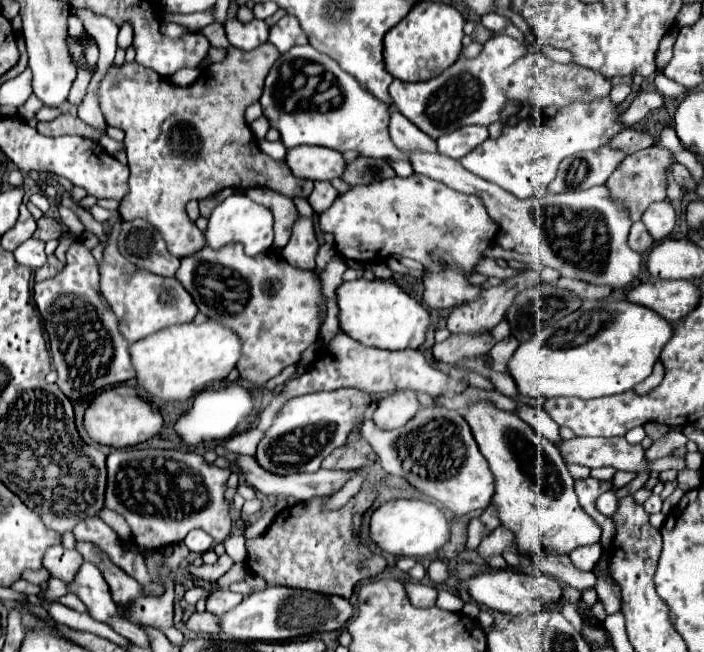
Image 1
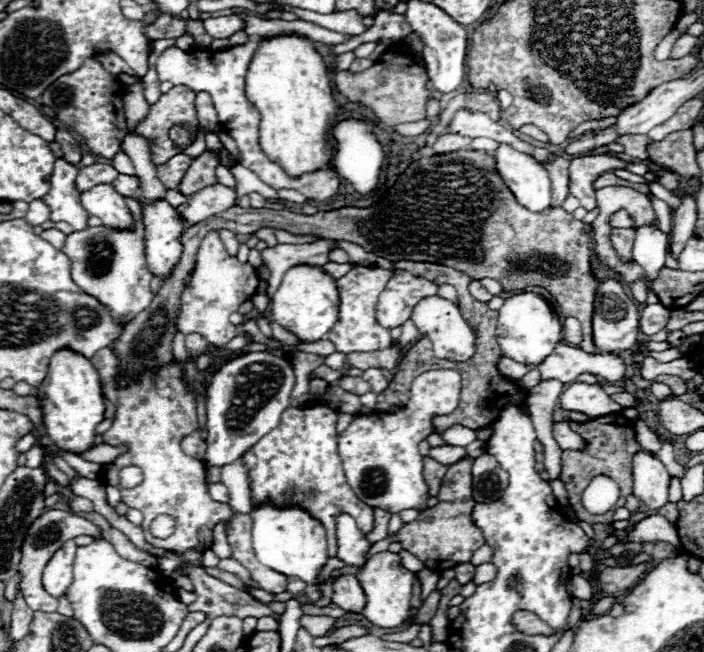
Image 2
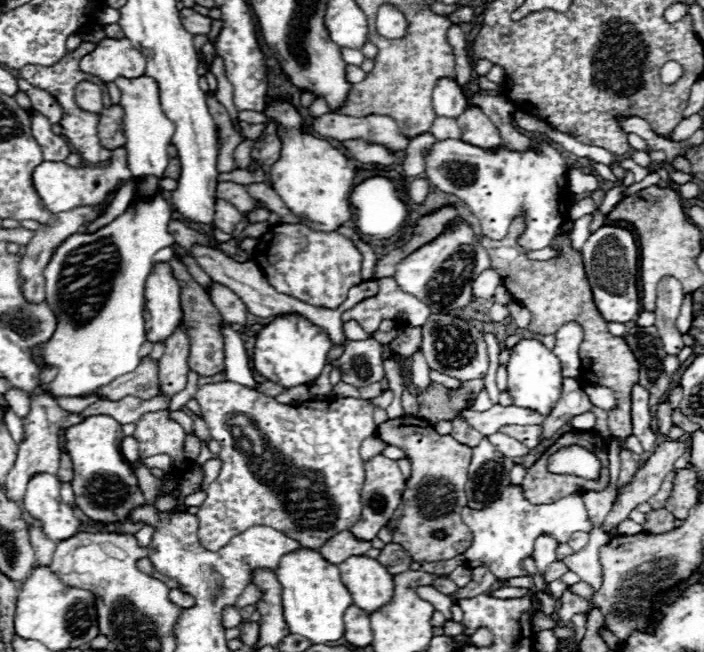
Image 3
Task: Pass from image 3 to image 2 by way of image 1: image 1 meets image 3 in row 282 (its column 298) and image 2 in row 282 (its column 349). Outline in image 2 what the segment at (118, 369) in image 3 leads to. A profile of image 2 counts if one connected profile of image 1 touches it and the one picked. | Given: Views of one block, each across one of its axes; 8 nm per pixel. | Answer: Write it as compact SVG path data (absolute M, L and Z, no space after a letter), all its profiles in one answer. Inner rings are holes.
M124 196L128 210L134 218L132 230L116 230L108 226L92 226L84 230L76 230L66 236L62 252L70 256L70 276L80 290L96 296L100 304L112 312L114 320L130 322L136 314L140 314L152 302L150 280L152 274L146 266L144 256L144 220L142 220L142 202L132 196Z

